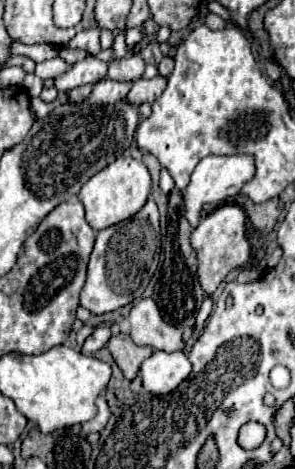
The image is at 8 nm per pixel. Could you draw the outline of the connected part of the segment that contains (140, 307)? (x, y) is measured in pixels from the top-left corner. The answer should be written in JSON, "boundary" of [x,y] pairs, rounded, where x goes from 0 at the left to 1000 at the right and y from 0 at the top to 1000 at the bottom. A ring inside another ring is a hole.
{"boundary":[[[475,638],[441,663],[441,719],[461,736],[502,736],[522,748],[624,748],[617,706],[549,680],[515,638]]]}

